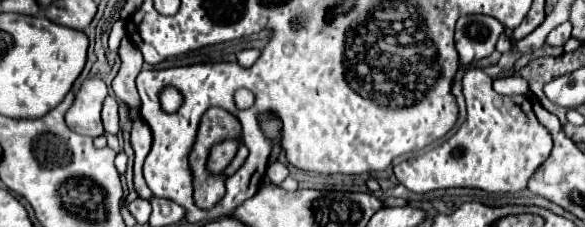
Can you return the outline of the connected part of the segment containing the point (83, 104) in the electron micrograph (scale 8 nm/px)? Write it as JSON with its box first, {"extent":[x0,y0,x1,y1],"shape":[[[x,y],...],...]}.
{"extent":[65,79,107,137],"shape":[[[87,79],[81,85],[71,109],[65,115],[69,129],[73,129],[79,135],[101,137],[105,129],[99,113],[105,97],[107,97],[107,85],[101,79]]]}

